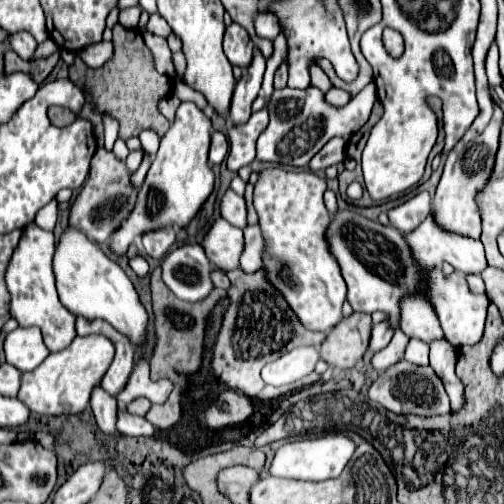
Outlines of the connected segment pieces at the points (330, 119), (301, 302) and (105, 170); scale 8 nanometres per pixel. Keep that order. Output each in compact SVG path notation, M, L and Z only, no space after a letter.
M368 84L356 98L352 98L344 108L336 108L324 102L324 92L308 86L304 90L282 88L274 90L266 110L270 114L270 124L260 134L256 144L256 160L260 162L276 162L288 166L306 166L312 156L334 136L348 140L354 132L358 132L370 118L372 104L376 102L376 86Z
M283 167L265 169L254 184L254 208L264 232L264 278L276 286L292 312L308 330L328 332L342 320L346 286L338 262L330 256L324 238L330 214L322 202L326 180L314 172L286 172Z
M98 148L98 152L92 156L92 168L90 176L84 182L80 194L76 196L72 208L70 208L70 226L80 228L86 232L86 236L94 242L108 242L112 232L120 228L120 224L128 218L136 204L138 186L132 184L130 172L126 168L124 160L118 160L114 152L108 152L106 148Z

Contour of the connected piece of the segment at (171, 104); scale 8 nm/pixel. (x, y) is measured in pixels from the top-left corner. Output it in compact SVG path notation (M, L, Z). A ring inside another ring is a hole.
M172 92L172 96L168 96L168 100L160 100L160 114L166 116L166 118L172 122L174 116L176 116L178 106L180 106L180 100L178 100L178 96Z

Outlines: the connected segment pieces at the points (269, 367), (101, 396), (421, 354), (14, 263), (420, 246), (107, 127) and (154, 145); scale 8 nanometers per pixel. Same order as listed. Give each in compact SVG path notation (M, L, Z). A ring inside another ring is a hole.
M314 346L294 348L292 352L286 352L278 360L274 360L272 364L266 364L262 368L262 380L265 386L282 390L278 396L274 396L277 398L301 388L301 379L314 370L318 360L320 356Z
M96 386L90 396L90 408L96 416L98 428L102 432L110 432L110 434L116 432L116 420L112 418L112 406L116 406L116 398L108 396L108 392L104 392L104 388Z
M410 340L404 358L416 366L428 366L428 344L424 344L422 340Z
M28 224L30 228L22 230L20 244L16 246L10 264L6 268L4 280L10 292L10 316L18 322L18 326L36 326L42 330L44 344L50 352L64 350L72 338L76 338L74 316L60 304L54 272L52 272L52 256L56 248L56 240L52 232L38 228L36 224Z
M432 212L430 216L410 234L404 232L404 240L408 240L408 248L414 256L414 262L418 266L420 276L430 274L434 268L442 266L444 262L460 268L464 274L480 274L488 264L486 264L486 256L484 256L484 246L480 240L470 240L468 236L456 236L454 232L444 232L444 228L440 228L440 224L436 224Z
M104 118L104 136L106 136L106 148L108 150L112 150L112 146L114 146L114 140L118 138L118 124L116 124L116 118Z
M144 130L144 132L138 134L138 138L140 138L140 142L142 142L142 146L144 146L146 152L154 154L154 152L158 150L158 134L156 134L156 132L152 132L152 130Z

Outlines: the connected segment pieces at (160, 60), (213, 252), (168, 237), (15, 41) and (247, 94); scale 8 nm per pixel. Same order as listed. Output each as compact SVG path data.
M144 34L144 42L154 56L154 66L158 68L158 72L172 78L174 66L172 66L172 60L170 60L170 48L166 44L166 38L160 38L160 36L154 36L154 34L148 34L148 36Z
M216 218L200 246L204 248L204 252L208 252L208 260L216 268L226 272L238 268L238 260L244 248L244 236L240 228L228 224L224 218Z
M158 228L158 230L146 232L142 236L142 246L150 258L162 260L164 252L168 252L172 248L174 240L176 240L174 228Z
M30 32L10 34L10 44L12 44L12 50L14 50L22 60L30 60L30 58L34 56L36 40L30 36Z
M254 48L252 64L248 64L248 68L242 72L242 78L236 82L228 124L244 124L250 118L250 114L252 114L250 106L256 100L260 86L262 86L264 62L266 62L266 58L260 56L258 48Z

